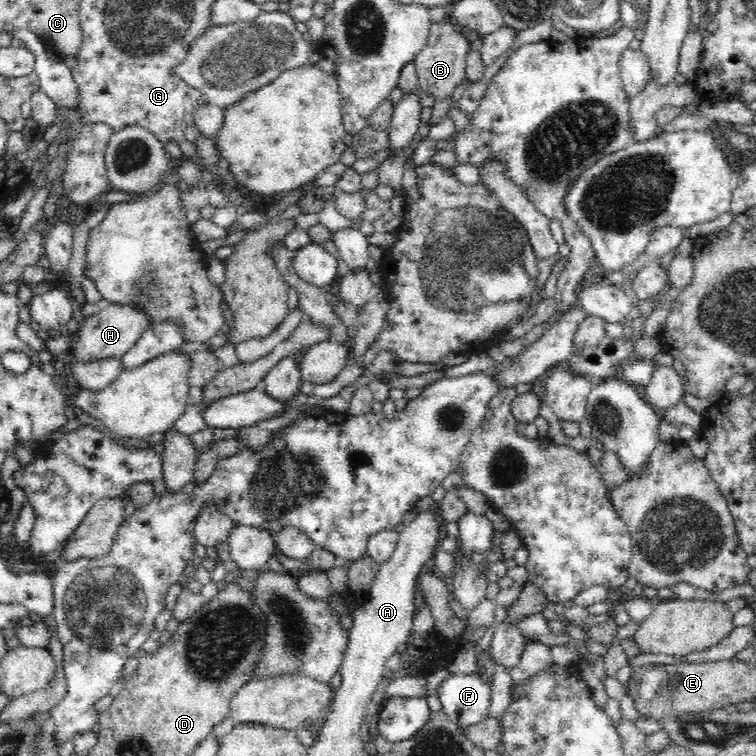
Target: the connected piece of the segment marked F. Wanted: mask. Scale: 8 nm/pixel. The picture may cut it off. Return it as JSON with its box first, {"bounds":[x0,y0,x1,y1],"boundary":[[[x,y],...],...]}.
{"bounds":[437,674,491,727],"boundary":[[[451,674],[437,688],[442,712],[450,722],[462,727],[488,718],[491,683],[484,677],[472,674]]]}

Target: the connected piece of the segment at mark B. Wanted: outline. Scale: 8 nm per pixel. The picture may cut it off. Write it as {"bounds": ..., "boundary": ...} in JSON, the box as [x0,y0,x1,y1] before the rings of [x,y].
{"bounds":[414,21,471,100],"boundary":[[[447,21],[436,22],[430,28],[426,46],[414,56],[420,90],[431,94],[433,100],[444,100],[452,96],[454,89],[466,77],[467,54],[471,47],[471,41],[466,39],[462,31],[456,30],[452,24]]]}

